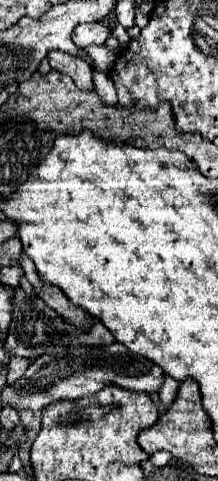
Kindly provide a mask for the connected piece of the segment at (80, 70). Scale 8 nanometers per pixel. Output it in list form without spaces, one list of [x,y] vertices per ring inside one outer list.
[[[51,50],[47,54],[49,58],[49,64],[53,70],[61,72],[61,74],[67,74],[73,78],[73,82],[79,86],[79,88],[85,88],[85,90],[93,90],[93,82],[91,82],[91,66],[77,58],[77,56],[71,56],[71,54],[65,54],[61,50]]]

